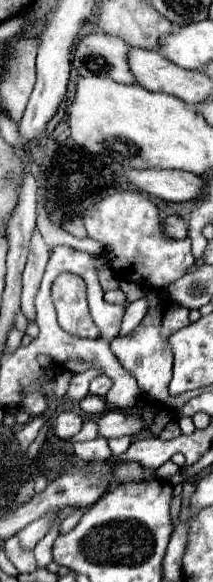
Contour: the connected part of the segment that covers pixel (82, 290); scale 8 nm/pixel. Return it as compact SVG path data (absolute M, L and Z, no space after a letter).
M60 272L52 284L52 300L58 314L58 324L84 338L96 338L98 328L88 312L88 288L80 276L72 272Z

